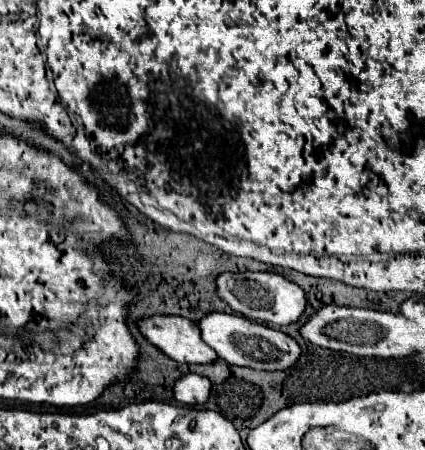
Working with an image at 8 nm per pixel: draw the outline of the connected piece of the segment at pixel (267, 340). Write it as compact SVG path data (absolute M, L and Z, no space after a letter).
M213 312L213 314L207 314L205 320L199 322L199 328L201 328L203 340L219 354L219 358L235 366L275 372L275 370L291 368L301 356L301 346L297 344L297 340L293 340L285 332L275 330L271 326L251 322L245 316Z

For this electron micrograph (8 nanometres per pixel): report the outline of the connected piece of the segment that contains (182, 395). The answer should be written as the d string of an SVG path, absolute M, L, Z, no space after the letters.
M187 374L175 384L175 398L185 406L201 406L209 400L211 384L209 378L203 378L199 374Z

